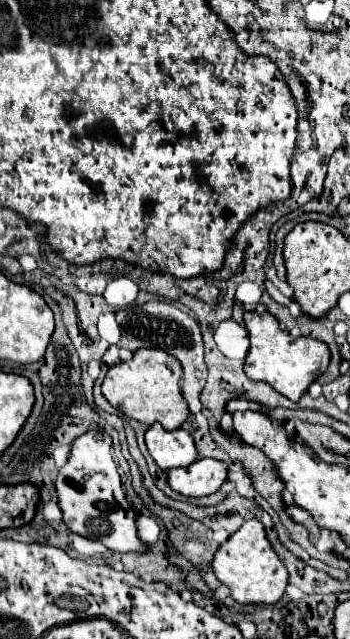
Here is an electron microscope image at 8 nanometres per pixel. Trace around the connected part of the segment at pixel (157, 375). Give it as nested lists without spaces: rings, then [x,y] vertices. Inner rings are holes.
[[[138,349],[130,361],[122,361],[120,365],[108,369],[102,383],[102,395],[126,417],[136,419],[144,425],[158,421],[164,429],[174,431],[180,429],[190,415],[188,403],[182,397],[180,381],[182,365],[176,357],[162,349]]]

